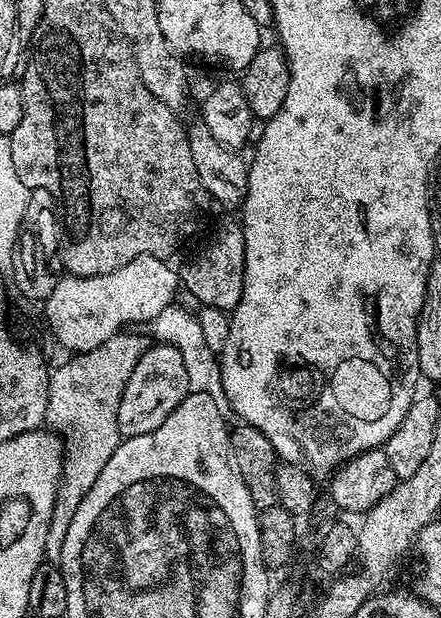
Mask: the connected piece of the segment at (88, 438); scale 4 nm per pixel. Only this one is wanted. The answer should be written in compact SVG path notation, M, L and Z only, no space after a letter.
M117 333L90 351L74 353L49 376L45 422L48 429L67 439L61 483L55 496L55 508L51 508L51 524L47 528L45 545L45 558L54 564L61 561L63 540L67 536L71 516L75 516L79 504L83 504L83 496L91 492L91 484L95 484L99 472L103 472L103 464L111 460L115 448L123 440L117 423L119 400L127 380L131 380L131 372L135 372L135 364L151 345L148 333L127 333Z

